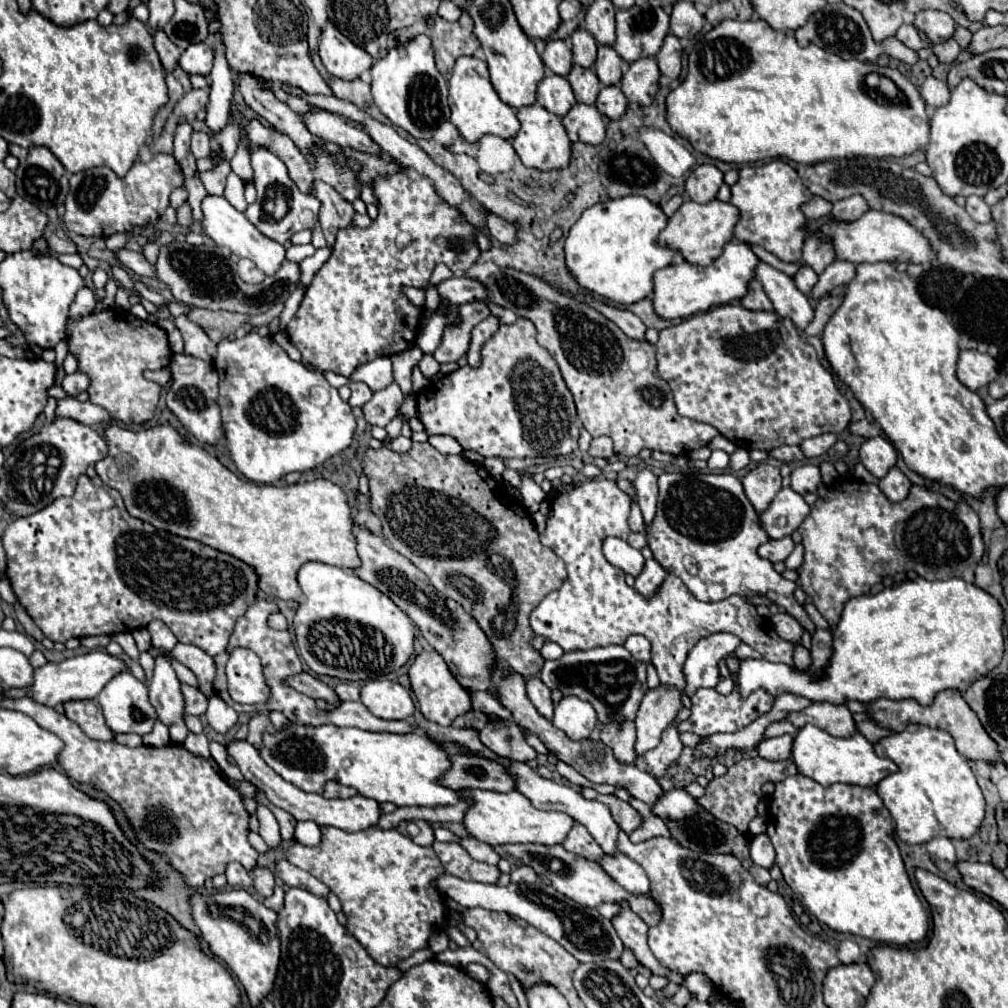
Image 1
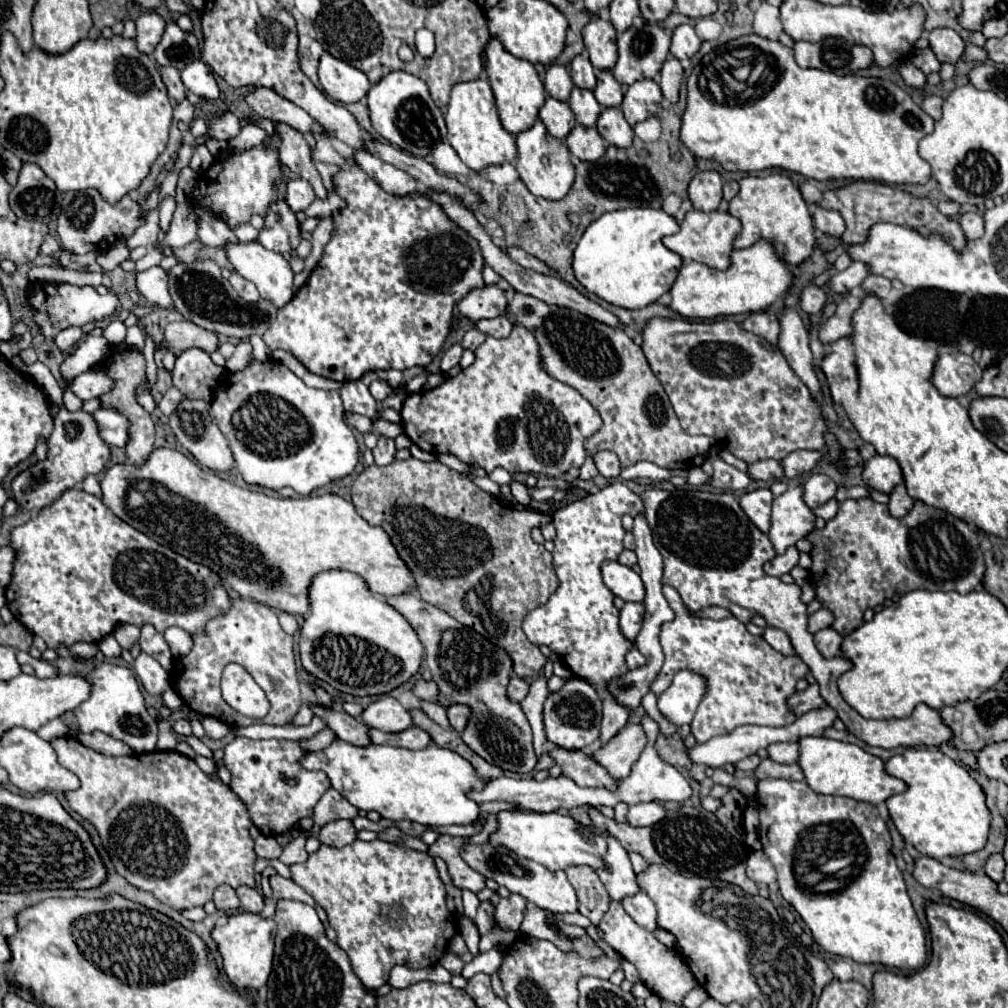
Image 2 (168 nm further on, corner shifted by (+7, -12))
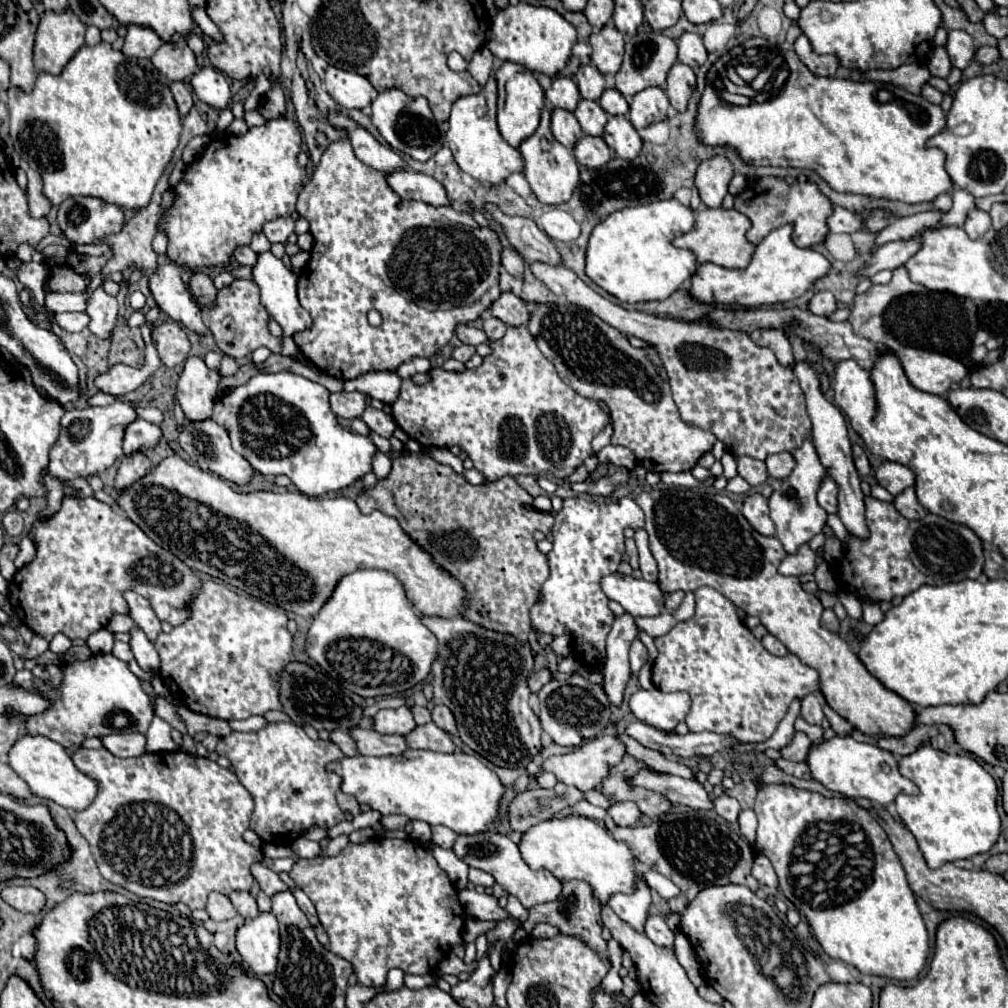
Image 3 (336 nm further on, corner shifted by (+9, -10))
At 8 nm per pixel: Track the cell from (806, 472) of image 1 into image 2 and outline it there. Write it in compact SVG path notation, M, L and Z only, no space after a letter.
M812 475L804 483L804 501L810 509L816 509L818 505L824 505L826 501L834 499L838 485L826 477L826 475Z

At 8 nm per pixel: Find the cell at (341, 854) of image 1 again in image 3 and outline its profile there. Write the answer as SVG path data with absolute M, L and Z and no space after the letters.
M374 837L360 845L348 843L336 857L296 861L288 875L312 899L320 923L330 937L330 951L352 963L360 985L382 985L392 967L400 967L404 973L414 975L434 973L452 945L462 943L466 915L458 901L458 891L438 867L432 853L414 839Z

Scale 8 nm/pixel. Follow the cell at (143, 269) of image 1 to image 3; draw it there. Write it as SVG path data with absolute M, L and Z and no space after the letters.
M160 265L150 273L150 291L158 307L174 321L196 333L206 333L200 309L194 305L176 265Z

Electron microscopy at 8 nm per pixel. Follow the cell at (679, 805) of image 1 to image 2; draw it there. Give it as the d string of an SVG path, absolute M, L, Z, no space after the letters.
M650 801L650 803L638 803L638 805L632 805L628 809L628 815L626 815L626 821L628 825L632 827L650 827L654 823L658 823L660 819L666 817L666 809L656 803L656 801Z

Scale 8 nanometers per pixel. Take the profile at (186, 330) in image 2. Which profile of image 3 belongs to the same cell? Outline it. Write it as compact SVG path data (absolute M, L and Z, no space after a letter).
M162 323L152 329L152 339L156 341L158 355L166 367L174 367L186 361L190 353L190 339L182 325Z

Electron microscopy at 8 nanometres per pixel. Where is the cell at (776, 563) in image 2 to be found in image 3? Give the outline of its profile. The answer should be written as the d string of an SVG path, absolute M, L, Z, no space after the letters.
M802 545L794 555L786 555L778 567L778 573L780 575L804 575L804 573L814 573L816 565L814 565L814 559L816 559L816 553L808 547L808 545Z

